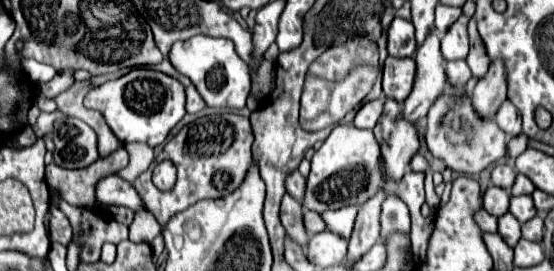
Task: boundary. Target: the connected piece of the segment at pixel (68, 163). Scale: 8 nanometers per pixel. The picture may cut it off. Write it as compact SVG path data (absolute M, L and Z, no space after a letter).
M75 117L57 119L53 127L53 141L55 141L53 159L59 167L81 169L89 167L99 159L97 135L81 119Z

